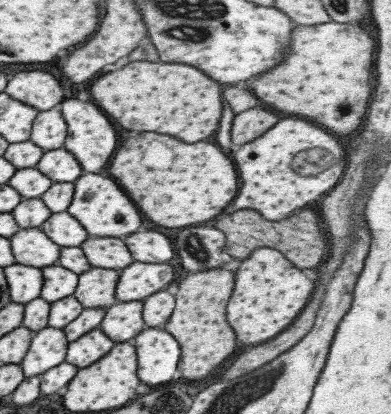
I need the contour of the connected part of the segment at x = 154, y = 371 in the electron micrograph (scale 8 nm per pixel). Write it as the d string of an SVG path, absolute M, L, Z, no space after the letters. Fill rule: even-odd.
M146 327L131 342L137 351L140 381L158 385L174 377L181 358L181 347L171 333Z

